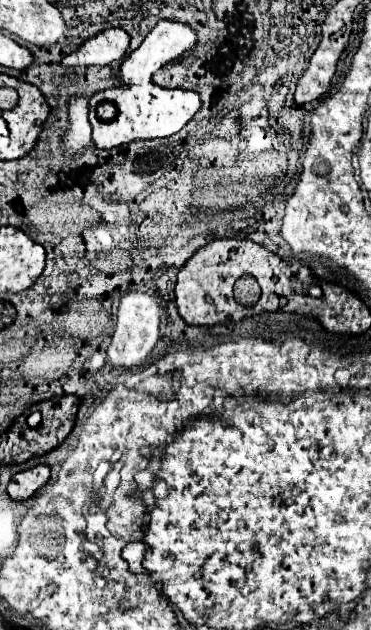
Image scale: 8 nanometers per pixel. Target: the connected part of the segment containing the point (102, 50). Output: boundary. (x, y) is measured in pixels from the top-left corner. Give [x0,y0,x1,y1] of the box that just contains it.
[75,28,129,66]

